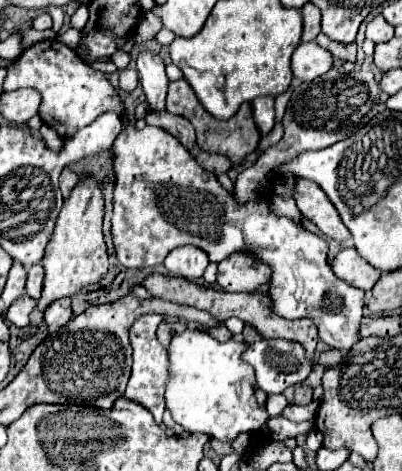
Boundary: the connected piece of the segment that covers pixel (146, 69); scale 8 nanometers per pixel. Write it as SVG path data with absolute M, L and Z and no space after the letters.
M144 50L138 56L138 74L140 74L140 86L146 94L146 102L152 110L162 110L166 106L166 92L168 92L168 76L166 76L166 64L160 56Z

